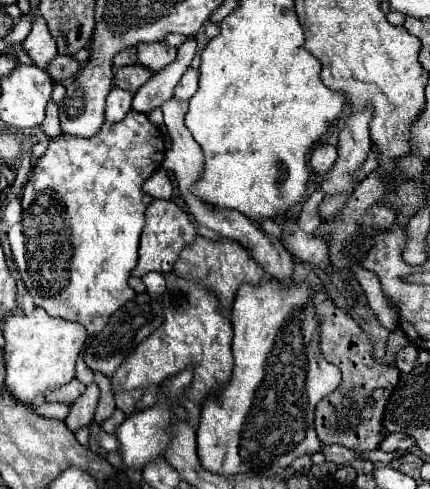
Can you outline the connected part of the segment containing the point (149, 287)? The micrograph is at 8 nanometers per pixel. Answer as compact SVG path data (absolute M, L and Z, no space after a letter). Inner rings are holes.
M148 272L142 276L142 282L146 286L146 292L152 296L152 298L158 298L162 292L164 292L164 278L160 272Z

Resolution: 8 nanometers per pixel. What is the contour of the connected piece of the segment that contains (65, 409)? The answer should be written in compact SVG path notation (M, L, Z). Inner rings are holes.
M56 402L56 404L40 404L40 406L34 406L34 410L42 416L48 416L48 418L56 418L56 420L66 420L66 416L70 414L70 404L62 404L62 402Z

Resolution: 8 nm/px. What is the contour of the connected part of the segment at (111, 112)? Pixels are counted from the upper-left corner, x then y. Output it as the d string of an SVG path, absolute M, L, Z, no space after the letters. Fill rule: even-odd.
M114 88L106 98L106 118L124 118L132 108L132 94L120 88Z

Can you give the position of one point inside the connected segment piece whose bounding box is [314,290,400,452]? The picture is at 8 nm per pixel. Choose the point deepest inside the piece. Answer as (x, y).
(352, 416)

